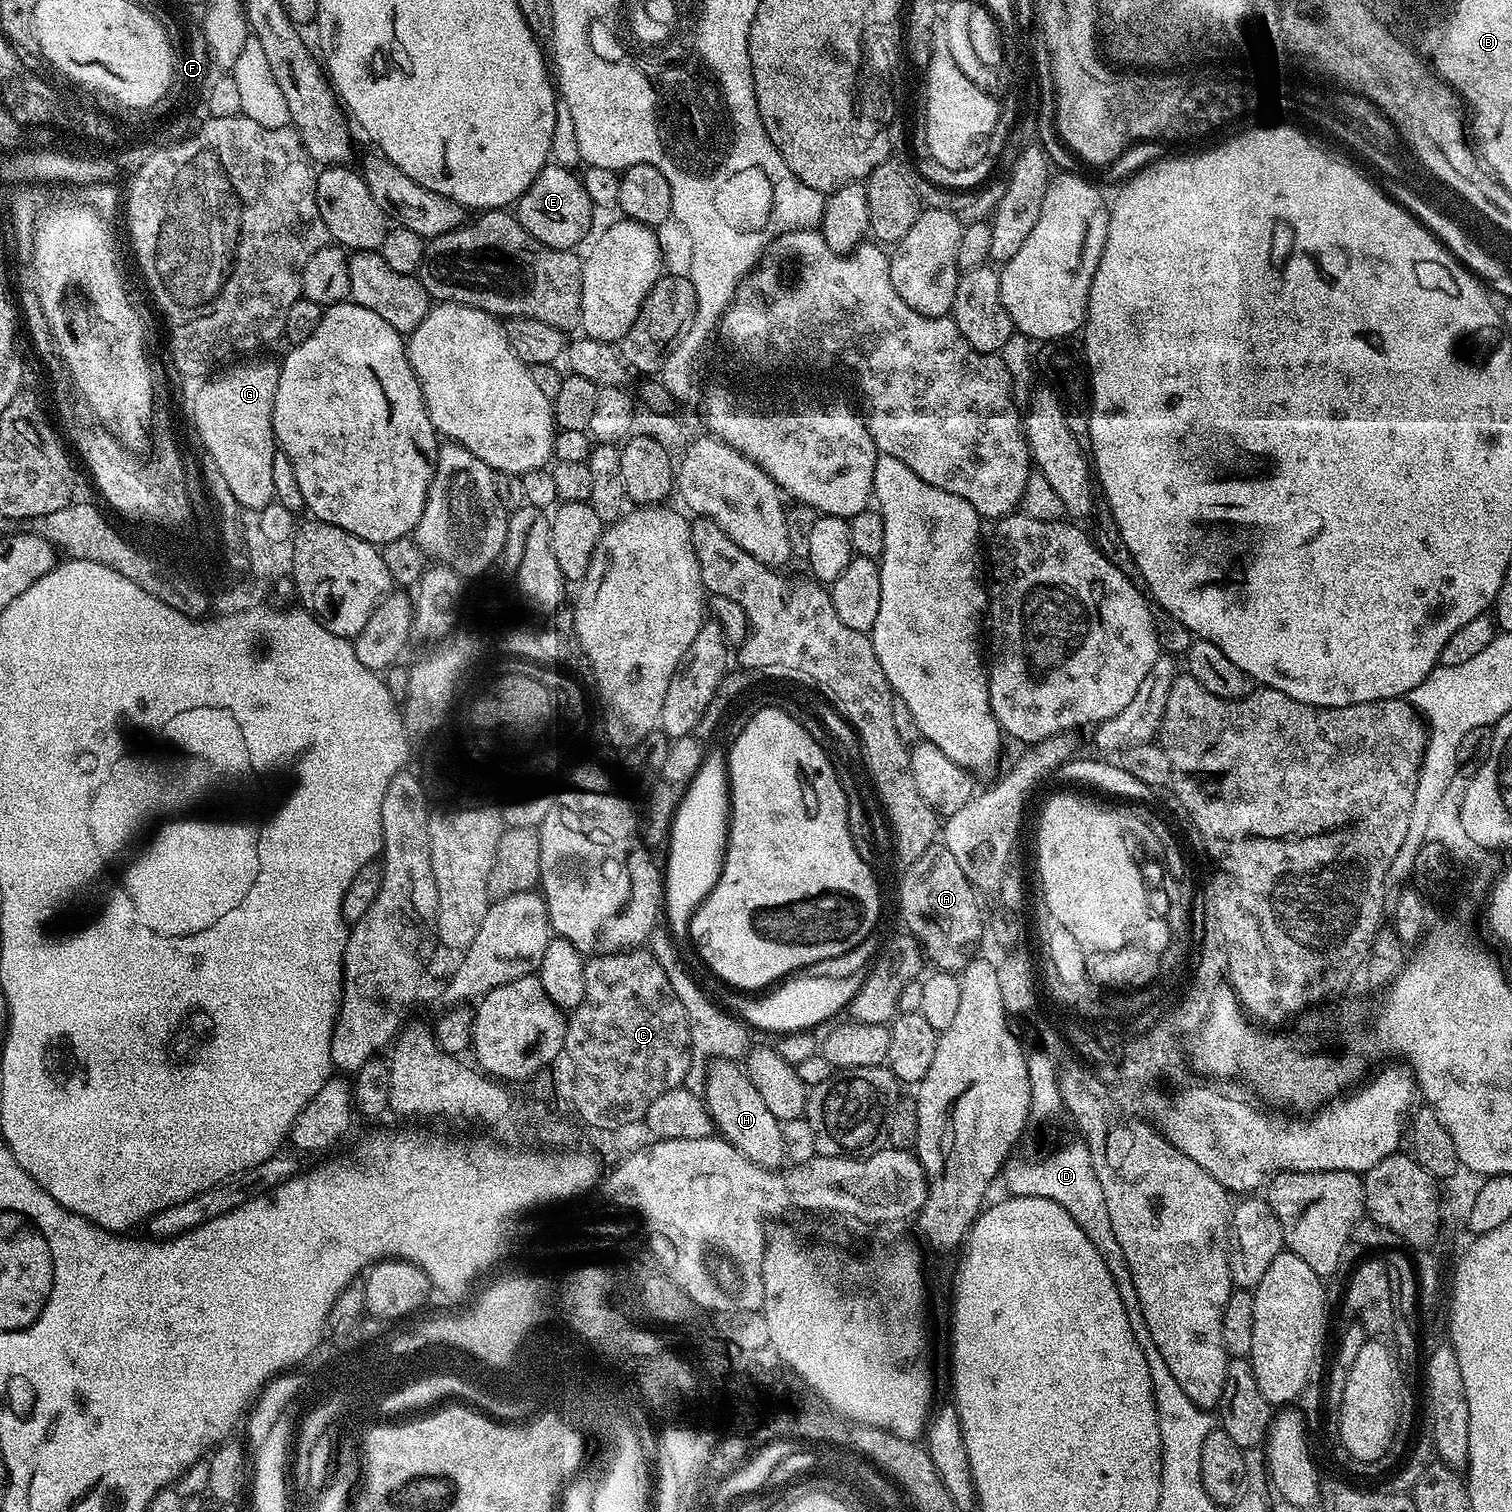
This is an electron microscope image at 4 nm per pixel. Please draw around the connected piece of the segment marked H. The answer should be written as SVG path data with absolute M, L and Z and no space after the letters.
M714 1059L707 1065L703 1099L708 1105L715 1131L729 1140L750 1162L763 1168L779 1169L784 1160L784 1132L781 1121L770 1114L762 1094L754 1090L747 1071L733 1060Z

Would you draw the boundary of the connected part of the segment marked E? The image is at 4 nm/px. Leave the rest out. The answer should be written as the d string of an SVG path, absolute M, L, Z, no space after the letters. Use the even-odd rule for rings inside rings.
M555 162L544 165L534 182L521 194L514 205L514 215L520 225L538 242L551 248L575 249L592 228L594 206L586 194L583 179L573 169ZM576 175L576 176L575 176Z

